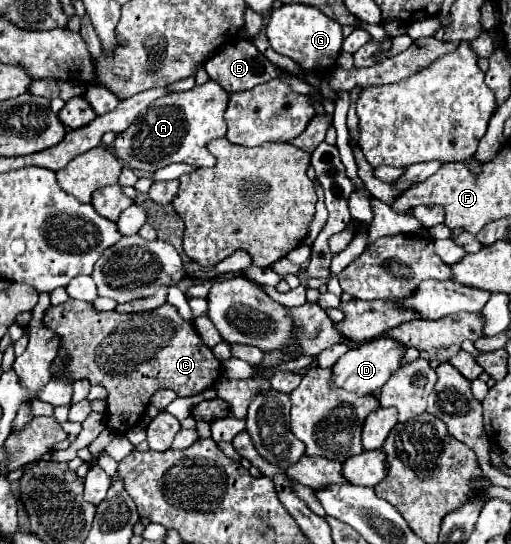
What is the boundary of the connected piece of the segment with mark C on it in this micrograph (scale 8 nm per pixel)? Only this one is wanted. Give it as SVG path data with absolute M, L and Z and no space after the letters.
M68 299L64 305L58 305L58 307L50 305L46 309L42 321L44 321L44 327L52 329L60 337L58 355L54 357L54 361L50 365L52 377L66 379L70 383L88 379L90 385L104 387L108 393L106 427L120 435L140 423L140 419L146 413L150 397L158 389L172 389L178 397L190 397L190 395L198 395L204 389L212 387L220 377L220 361L212 355L212 349L202 343L194 325L184 321L178 315L176 307L170 303L166 303L154 311L148 311L148 313L124 315L124 313L116 313L116 311L100 313L90 303Z

